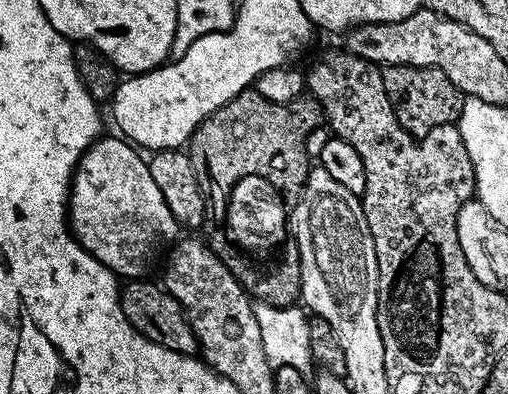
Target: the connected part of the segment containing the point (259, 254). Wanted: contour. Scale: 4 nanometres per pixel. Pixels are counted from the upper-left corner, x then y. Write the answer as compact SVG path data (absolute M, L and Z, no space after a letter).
M247 89L204 119L188 142L197 183L206 198L202 226L204 242L233 273L246 294L259 303L293 307L302 294L299 253L290 241L289 212L296 202L296 194L306 183L310 168L306 138L323 123L322 107L309 94L303 93L287 103L277 103L268 101L256 89Z

